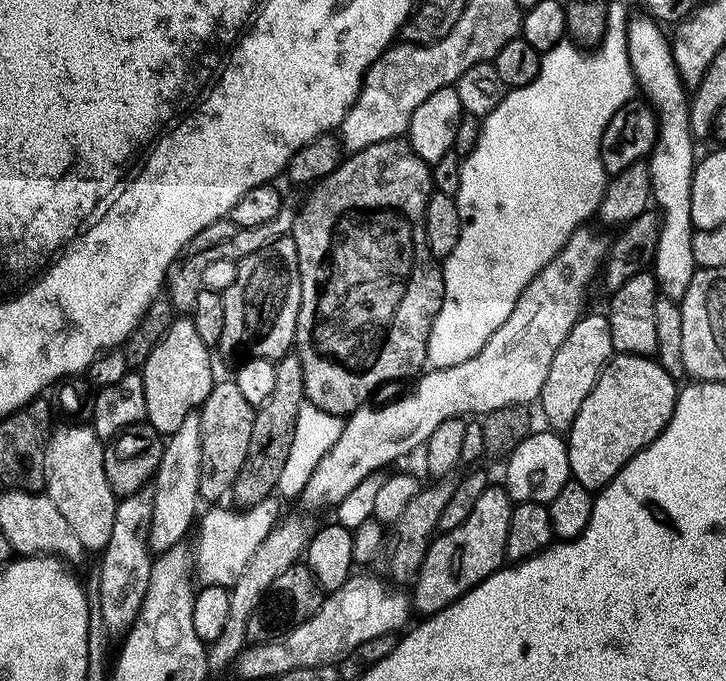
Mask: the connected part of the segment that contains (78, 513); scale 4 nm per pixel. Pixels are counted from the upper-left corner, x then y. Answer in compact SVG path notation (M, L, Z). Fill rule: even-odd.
M87 423L84 424L68 424L65 428L57 427L50 437L48 445L48 465L46 466L46 494L54 502L54 506L58 506L58 511L61 512L62 518L66 518L66 522L70 522L70 530L74 530L74 534L78 534L78 540L82 542L82 546L89 552L99 553L103 550L107 543L110 542L111 531L114 527L115 510L118 503L118 498L110 490L110 482L106 482L106 466L104 465L104 445L105 441L98 438L98 434Z

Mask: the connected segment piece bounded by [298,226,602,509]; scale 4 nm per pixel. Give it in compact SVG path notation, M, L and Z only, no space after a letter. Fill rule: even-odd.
M581 226L565 239L556 255L549 264L544 265L539 272L533 275L528 285L522 290L514 310L510 310L510 318L490 334L486 346L474 358L466 358L466 362L458 362L458 366L449 368L432 368L425 371L415 381L416 396L400 396L381 408L361 406L343 421L344 429L331 450L325 455L310 480L306 482L304 492L298 497L299 503L304 503L308 508L328 508L341 505L343 500L356 490L364 480L373 474L379 473L379 468L392 464L395 460L403 458L407 452L423 449L424 443L452 416L468 418L471 412L485 414L498 410L499 407L511 404L531 405L539 401L540 391L546 382L546 370L550 370L550 362L554 362L554 354L558 354L558 346L566 342L566 334L585 315L584 303L588 300L588 287L592 279L597 279L598 269L602 264L602 244L592 232L587 232L587 227Z

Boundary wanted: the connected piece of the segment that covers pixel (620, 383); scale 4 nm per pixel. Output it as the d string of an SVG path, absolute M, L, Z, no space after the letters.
M613 355L608 365L601 368L595 386L590 394L586 394L586 402L582 402L582 410L578 410L578 418L574 418L566 433L571 479L593 490L606 487L620 473L622 466L626 466L626 462L634 458L634 454L641 452L647 444L654 442L654 438L660 436L676 409L677 395L677 381L659 359L651 356Z

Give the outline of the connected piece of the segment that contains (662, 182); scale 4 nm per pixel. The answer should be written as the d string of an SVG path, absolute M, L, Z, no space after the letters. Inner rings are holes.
M632 18L628 21L628 60L632 63L632 75L636 78L639 91L645 92L641 93L656 109L658 121L656 144L646 160L648 171L652 174L652 200L660 203L660 237L656 247L654 275L659 291L665 297L679 301L697 269L692 253L694 229L690 218L690 190L692 171L696 169L698 155L696 156L696 148L692 145L694 137L688 125L690 96L676 69L669 37L664 37L664 32L660 29L663 27L655 19L647 19Z

